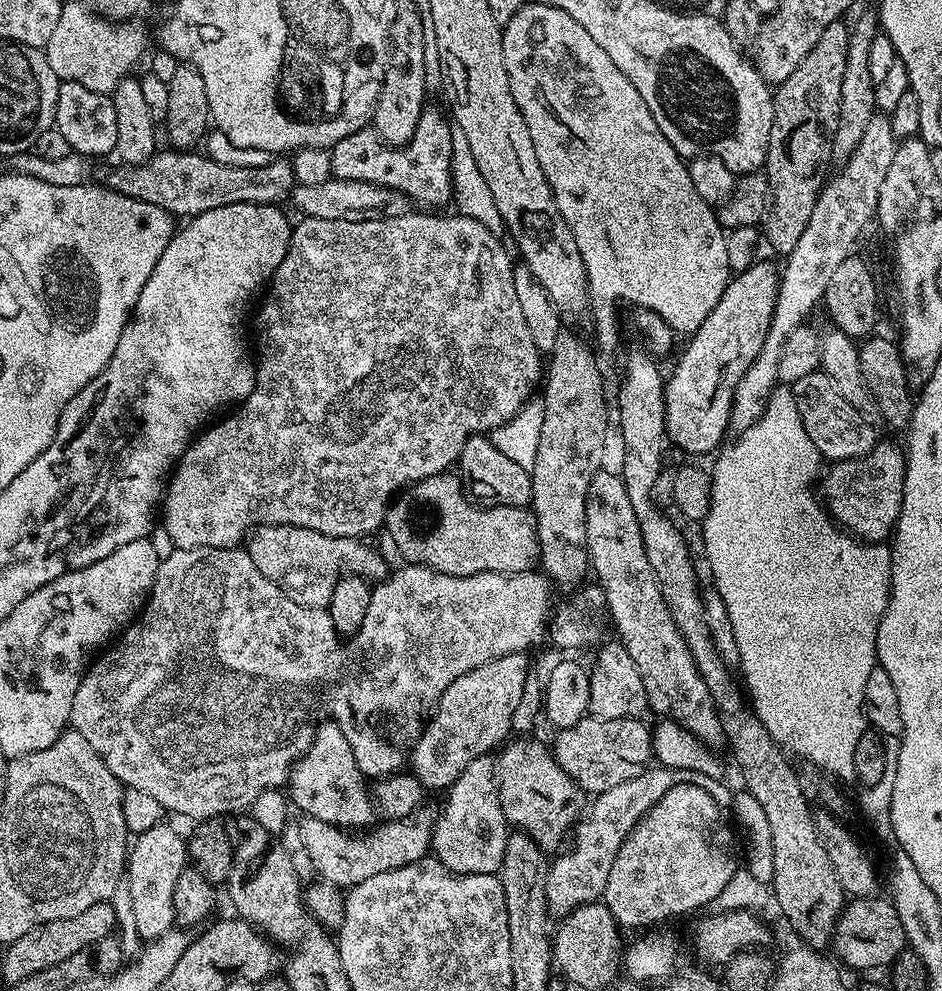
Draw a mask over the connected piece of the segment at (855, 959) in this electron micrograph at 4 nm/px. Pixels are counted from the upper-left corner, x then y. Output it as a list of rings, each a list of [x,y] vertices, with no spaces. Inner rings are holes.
[[[879,895],[849,899],[844,911],[836,919],[830,948],[836,951],[835,959],[845,969],[857,968],[860,972],[868,972],[871,968],[887,969],[908,948],[906,930],[902,930],[902,921],[898,919],[895,904],[891,899],[880,899]]]

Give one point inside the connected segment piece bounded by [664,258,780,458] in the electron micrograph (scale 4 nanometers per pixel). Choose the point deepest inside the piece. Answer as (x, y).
(698, 395)

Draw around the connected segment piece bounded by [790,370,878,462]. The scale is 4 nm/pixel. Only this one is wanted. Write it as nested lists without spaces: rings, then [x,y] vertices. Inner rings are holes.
[[[823,370],[806,374],[806,378],[798,378],[798,382],[790,387],[794,394],[794,406],[798,406],[798,414],[802,418],[802,426],[825,461],[853,460],[865,456],[878,443],[873,425],[864,419],[862,413],[854,410],[850,402],[842,398],[842,394],[838,394],[838,386],[830,382]]]

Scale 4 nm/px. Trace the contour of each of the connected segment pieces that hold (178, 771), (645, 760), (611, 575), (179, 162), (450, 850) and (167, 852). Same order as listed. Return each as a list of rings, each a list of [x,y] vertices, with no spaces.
[[[239,547],[178,548],[169,553],[169,556],[165,555],[161,559],[160,569],[156,572],[152,590],[148,593],[142,611],[123,632],[119,633],[115,643],[104,650],[109,652],[101,651],[89,663],[88,670],[78,686],[78,694],[74,694],[70,728],[71,731],[82,734],[82,738],[86,738],[90,746],[94,746],[102,762],[106,762],[110,774],[114,774],[114,778],[118,778],[125,788],[151,794],[164,807],[165,813],[174,812],[192,818],[194,822],[224,818],[226,814],[247,811],[266,789],[283,787],[287,783],[292,765],[304,756],[312,745],[316,729],[324,721],[335,722],[346,729],[348,741],[354,750],[354,758],[365,777],[383,778],[397,775],[403,769],[400,767],[403,764],[405,767],[409,763],[412,747],[424,731],[425,717],[433,711],[446,686],[450,686],[454,678],[474,670],[474,666],[482,666],[494,658],[502,658],[502,654],[524,652],[531,644],[540,644],[544,640],[544,619],[548,616],[550,581],[547,576],[536,570],[451,576],[435,572],[432,568],[424,568],[420,564],[405,563],[400,566],[404,568],[398,569],[397,572],[395,569],[390,578],[379,581],[373,587],[370,610],[366,610],[366,618],[358,633],[360,645],[357,648],[347,648],[344,645],[347,643],[337,632],[327,608],[298,606],[298,602],[286,598],[286,594],[282,594],[282,590],[278,590],[278,586],[274,586],[274,582],[270,582],[270,578],[266,578],[266,574],[262,574],[258,566],[254,566],[247,551]]]
[[[589,714],[574,726],[555,733],[556,741],[550,744],[552,755],[586,794],[605,792],[610,786],[618,786],[618,782],[638,778],[638,774],[648,771],[653,763],[652,728],[643,722],[631,716],[605,720]]]
[[[601,470],[590,478],[590,490],[586,490],[586,546],[588,547],[588,563],[591,571],[596,572],[600,584],[604,587],[604,600],[608,603],[606,612],[612,615],[612,624],[620,643],[629,651],[630,658],[638,668],[642,683],[645,686],[647,707],[657,712],[657,717],[676,720],[694,738],[698,738],[707,748],[720,750],[725,747],[724,731],[720,716],[716,712],[714,702],[710,698],[710,690],[706,690],[706,682],[702,682],[702,674],[698,674],[698,666],[694,666],[694,658],[690,654],[690,646],[682,638],[678,626],[674,626],[674,618],[670,618],[670,610],[666,606],[666,598],[662,598],[662,590],[658,590],[658,578],[654,578],[654,569],[646,558],[646,546],[642,542],[642,530],[638,526],[638,514],[634,514],[634,506],[630,506],[630,497],[626,495],[623,475]]]
[[[196,150],[157,151],[150,159],[137,163],[137,168],[116,168],[106,180],[107,187],[114,192],[121,192],[135,200],[146,202],[155,208],[161,208],[172,213],[173,217],[191,218],[198,214],[206,214],[206,210],[218,210],[218,206],[234,206],[235,204],[274,204],[280,200],[287,201],[297,180],[292,172],[292,161],[288,158],[272,158],[262,166],[230,166],[220,165],[207,154]]]
[[[491,755],[479,756],[458,774],[451,788],[447,789],[440,821],[432,829],[431,851],[458,876],[470,874],[496,874],[504,864],[506,842],[510,825],[502,814],[500,791],[496,781],[496,760]]]
[[[168,822],[146,830],[131,841],[126,865],[126,888],[128,884],[132,924],[141,936],[141,941],[156,940],[162,934],[173,931],[176,924],[174,886],[189,864],[187,839],[183,835],[180,837]]]

